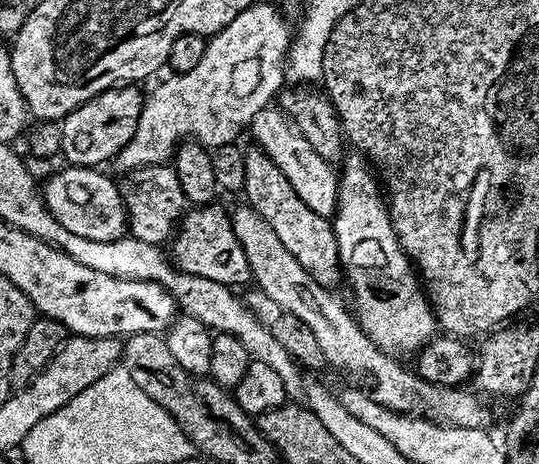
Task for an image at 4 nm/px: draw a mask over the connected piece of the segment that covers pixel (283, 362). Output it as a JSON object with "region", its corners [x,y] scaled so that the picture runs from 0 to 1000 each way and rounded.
{"region":[[[327,584],[317,591],[312,614],[306,623],[323,634],[327,642],[351,644],[369,659],[373,694],[386,703],[390,711],[401,716],[434,718],[443,726],[455,748],[462,752],[464,767],[475,776],[497,782],[505,795],[516,802],[525,819],[525,834],[531,853],[547,869],[560,866],[566,858],[568,819],[555,808],[553,780],[542,765],[514,735],[508,722],[481,692],[479,683],[460,655],[447,647],[432,631],[436,629],[427,616],[416,610],[380,601],[369,593],[358,593],[338,584]]]}

